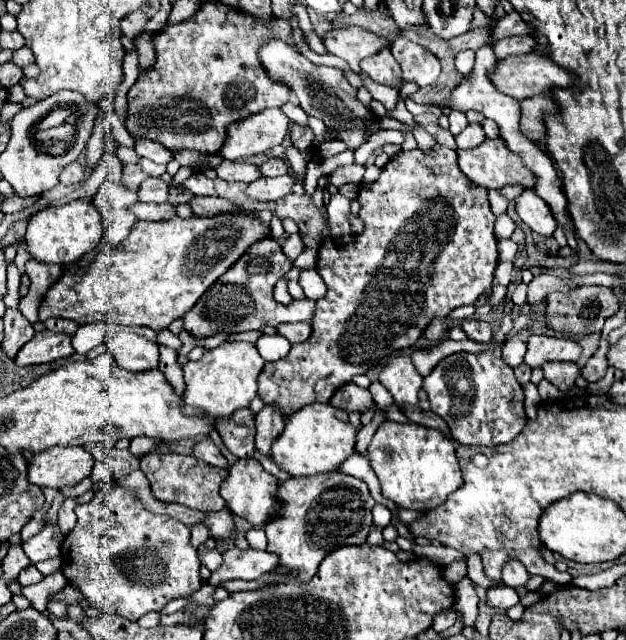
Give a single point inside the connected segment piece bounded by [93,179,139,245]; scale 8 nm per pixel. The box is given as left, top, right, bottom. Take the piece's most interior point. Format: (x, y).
(113, 199)

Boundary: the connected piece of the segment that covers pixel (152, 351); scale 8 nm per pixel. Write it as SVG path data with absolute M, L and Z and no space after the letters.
M109 333L107 347L113 353L115 361L127 371L147 371L159 365L159 347L157 343L131 333Z

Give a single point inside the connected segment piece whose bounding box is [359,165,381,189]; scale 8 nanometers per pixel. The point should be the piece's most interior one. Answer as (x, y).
(371, 175)

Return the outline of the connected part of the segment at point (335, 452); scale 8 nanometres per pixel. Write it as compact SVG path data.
M311 403L285 419L285 431L273 443L273 461L293 477L335 471L355 451L357 429L345 411L329 403Z

